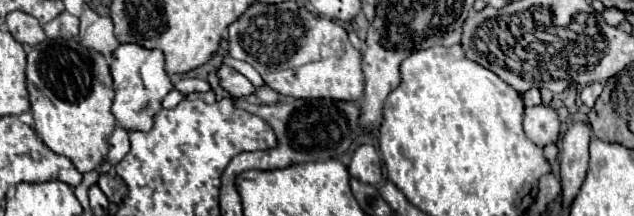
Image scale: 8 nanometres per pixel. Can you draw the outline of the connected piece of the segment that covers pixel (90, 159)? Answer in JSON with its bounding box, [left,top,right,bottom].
[28,39,116,173]

